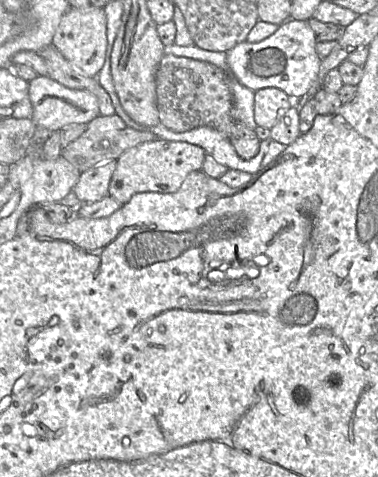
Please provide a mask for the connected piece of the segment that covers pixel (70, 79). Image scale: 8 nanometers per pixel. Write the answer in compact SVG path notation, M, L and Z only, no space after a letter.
M49 45L39 52L48 67L48 76L62 84L63 86L76 89L87 90L98 99L100 115L111 116L115 114L115 109L111 98L106 90L100 85L97 76L85 76L64 58L60 51Z

